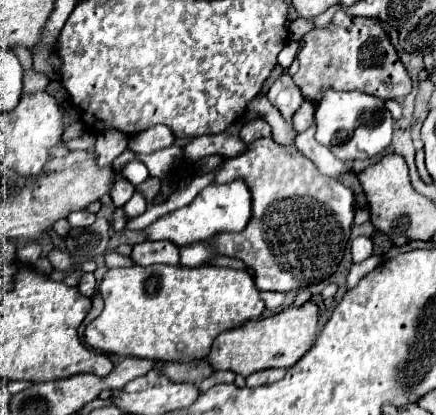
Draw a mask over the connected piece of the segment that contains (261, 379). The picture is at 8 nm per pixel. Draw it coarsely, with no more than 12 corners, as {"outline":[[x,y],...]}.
{"outline":[[267,368],[247,376],[247,386],[265,386],[281,380],[285,368]]}

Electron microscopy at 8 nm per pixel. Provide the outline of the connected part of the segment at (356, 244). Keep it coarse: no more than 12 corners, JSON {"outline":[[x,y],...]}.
{"outline":[[353,240],[353,262],[363,262],[372,253],[372,240]]}

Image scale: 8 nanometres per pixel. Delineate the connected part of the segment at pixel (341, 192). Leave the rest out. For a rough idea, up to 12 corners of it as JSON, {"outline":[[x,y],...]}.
{"outline":[[269,138],[227,158],[217,182],[253,194],[243,234],[211,244],[259,290],[337,270],[351,188]]}

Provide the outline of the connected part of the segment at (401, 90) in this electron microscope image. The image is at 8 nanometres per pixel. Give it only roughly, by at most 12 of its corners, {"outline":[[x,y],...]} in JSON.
{"outline":[[339,10],[305,34],[293,80],[383,102],[413,88],[377,18]]}

